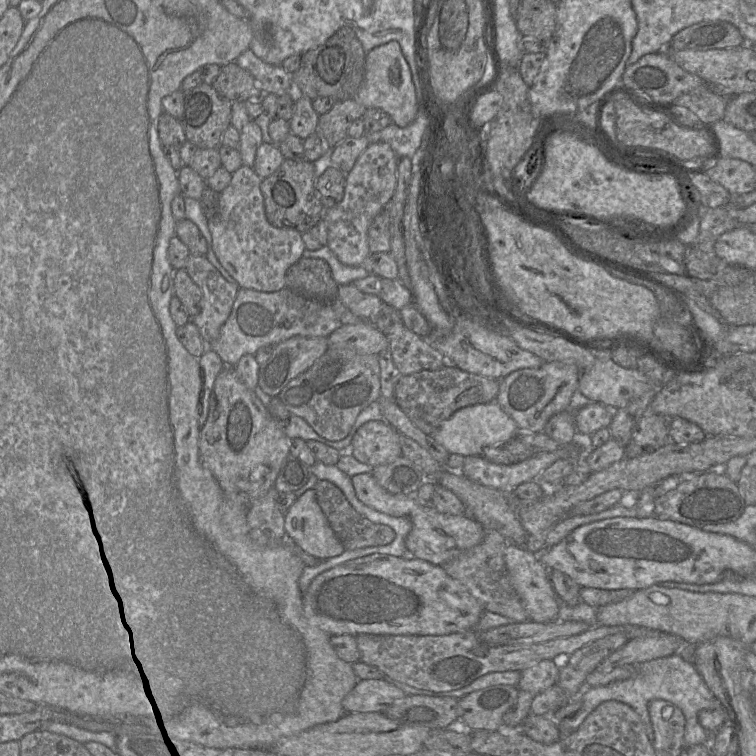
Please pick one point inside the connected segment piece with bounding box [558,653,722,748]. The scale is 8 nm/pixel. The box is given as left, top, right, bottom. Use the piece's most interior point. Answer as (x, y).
(671, 678)

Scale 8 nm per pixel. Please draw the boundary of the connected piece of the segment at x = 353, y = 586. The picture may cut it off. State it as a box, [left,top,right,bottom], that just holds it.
[302,551,484,635]

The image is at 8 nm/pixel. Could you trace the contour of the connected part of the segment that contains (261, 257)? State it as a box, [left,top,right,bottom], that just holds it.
[207,165,306,292]

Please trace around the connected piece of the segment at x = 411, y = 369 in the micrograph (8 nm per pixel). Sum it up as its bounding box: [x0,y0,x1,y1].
[388,327,443,375]

